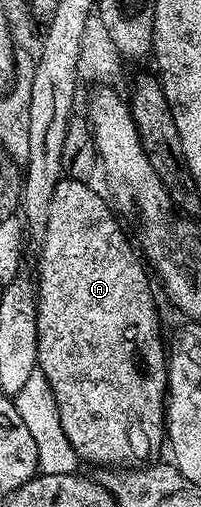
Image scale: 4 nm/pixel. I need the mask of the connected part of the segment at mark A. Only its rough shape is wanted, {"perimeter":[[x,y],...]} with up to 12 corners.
{"perimeter":[[52,191],[37,368],[83,462],[166,437],[168,345],[139,250]]}

